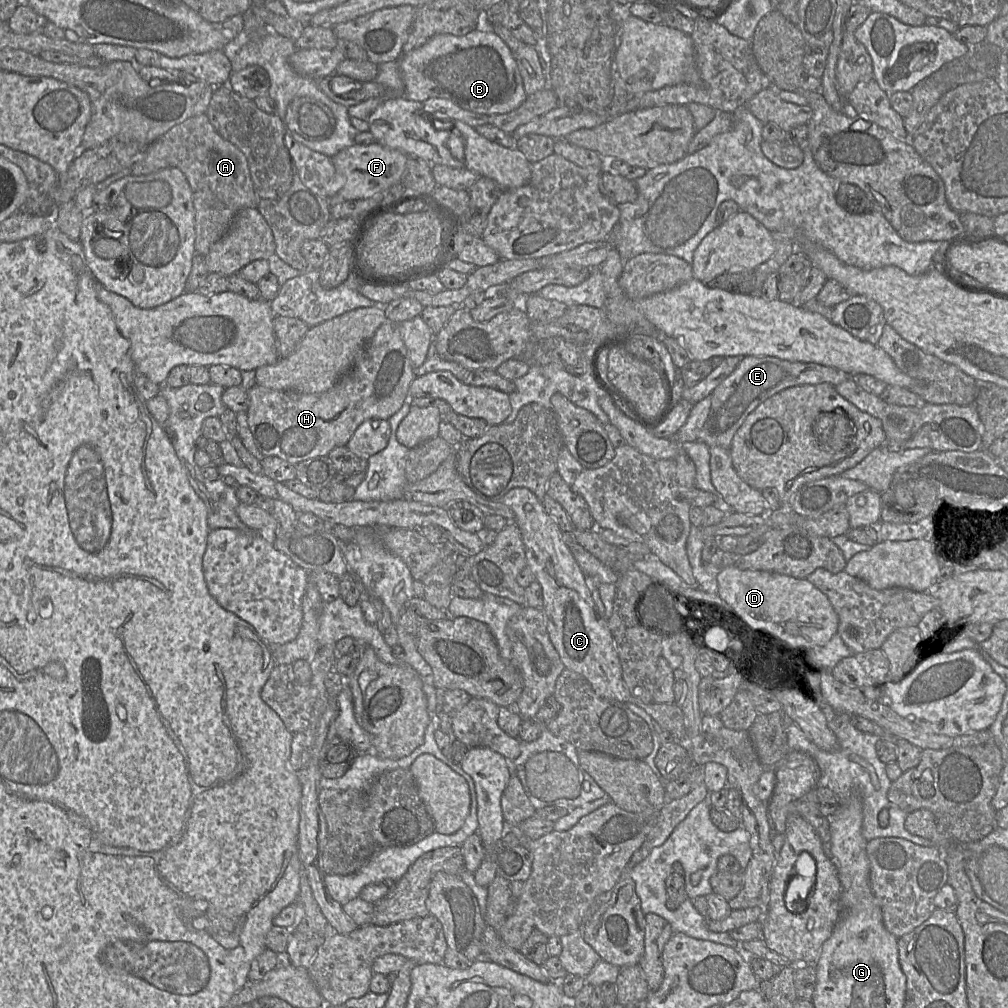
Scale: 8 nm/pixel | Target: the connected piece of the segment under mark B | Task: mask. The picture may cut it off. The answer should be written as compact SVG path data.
M485 26L465 36L435 35L423 46L403 53L399 59L399 66L404 81L404 96L413 101L424 102L429 98L444 98L474 113L500 115L518 108L528 96L510 48L489 27Z

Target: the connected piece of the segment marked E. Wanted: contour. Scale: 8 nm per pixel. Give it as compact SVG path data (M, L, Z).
M772 356L742 357L736 369L711 393L710 412L698 440L709 447L730 449L733 437L746 417L768 398L799 385L829 383L836 386L850 377L842 370L817 363L792 362Z

